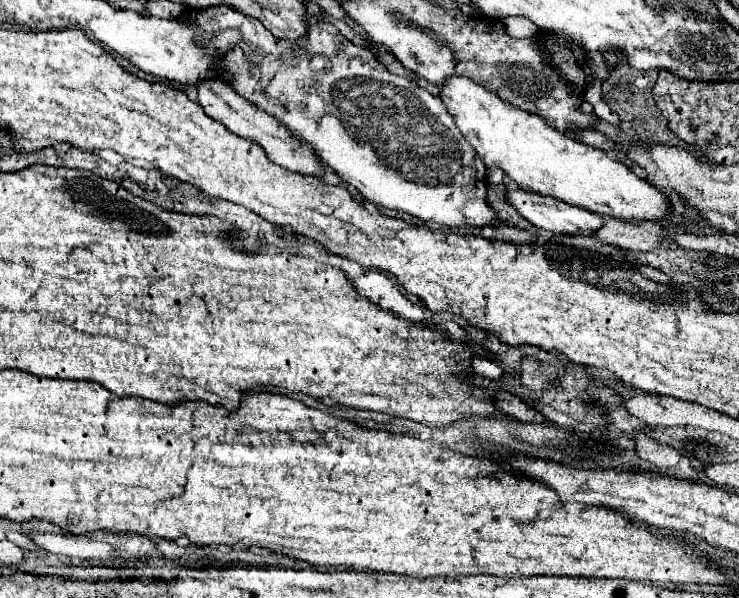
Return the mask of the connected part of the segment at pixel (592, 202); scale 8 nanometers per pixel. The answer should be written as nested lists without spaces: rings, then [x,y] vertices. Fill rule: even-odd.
[[[449,77],[441,85],[439,97],[485,167],[501,167],[519,187],[617,219],[659,221],[669,213],[669,199],[639,179],[627,165],[607,157],[601,149],[583,145],[571,135],[557,131],[543,123],[539,115],[499,99],[479,83],[467,77]]]

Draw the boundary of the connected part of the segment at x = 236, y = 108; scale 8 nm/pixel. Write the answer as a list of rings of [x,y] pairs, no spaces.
[[[207,77],[195,85],[195,93],[197,93],[197,103],[203,107],[203,111],[209,117],[221,121],[227,129],[241,135],[243,139],[251,139],[253,143],[261,145],[273,163],[277,163],[293,173],[301,173],[301,175],[323,173],[323,165],[319,163],[319,159],[315,159],[315,153],[311,153],[311,147],[303,147],[303,143],[293,139],[293,135],[287,135],[287,131],[283,131],[283,127],[279,127],[279,123],[275,123],[275,119],[271,119],[271,115],[257,109],[253,103],[239,99],[239,95],[227,83]]]

